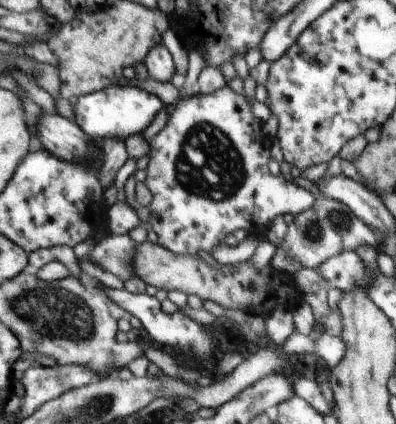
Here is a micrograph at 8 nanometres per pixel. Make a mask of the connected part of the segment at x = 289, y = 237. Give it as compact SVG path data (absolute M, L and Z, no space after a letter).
M320 194L313 207L294 217L279 247L285 249L291 258L301 262L302 267L313 269L340 252L353 251L360 244L368 244L378 250L376 235L348 206Z

